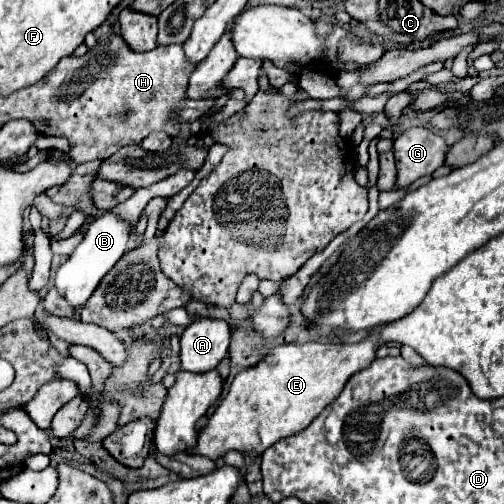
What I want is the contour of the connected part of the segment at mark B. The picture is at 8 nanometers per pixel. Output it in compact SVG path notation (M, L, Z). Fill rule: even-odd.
M102 214L98 216L92 224L88 224L88 228L84 230L84 238L82 242L76 246L76 250L68 256L68 260L56 270L54 276L54 286L60 292L62 298L68 300L70 306L74 306L74 318L78 318L80 308L86 304L86 300L92 296L92 292L96 290L96 286L100 284L100 280L110 272L110 268L120 260L120 256L126 252L128 248L128 232L130 226L114 216L114 214Z

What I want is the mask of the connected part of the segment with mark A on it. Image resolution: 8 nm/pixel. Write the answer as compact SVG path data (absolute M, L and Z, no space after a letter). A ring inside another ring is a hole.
M200 318L180 336L182 370L202 374L214 370L228 354L230 326L224 320Z

